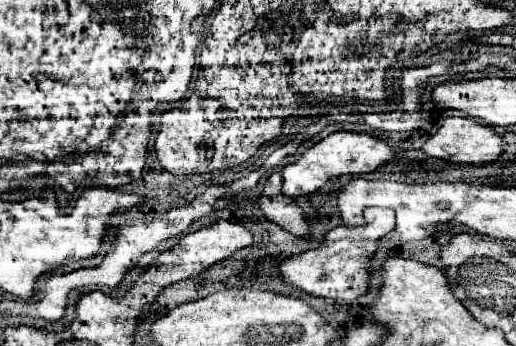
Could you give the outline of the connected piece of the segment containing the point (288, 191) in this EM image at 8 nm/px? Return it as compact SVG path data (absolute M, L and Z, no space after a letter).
M334 132L328 138L324 138L322 142L308 146L306 154L300 156L298 162L288 164L282 170L282 178L284 178L282 194L292 196L292 198L314 194L314 192L320 192L332 178L338 178L344 174L372 174L372 172L380 170L382 166L386 166L388 162L398 160L398 158L400 158L400 154L396 152L396 148L388 146L384 140L378 140L368 134Z

